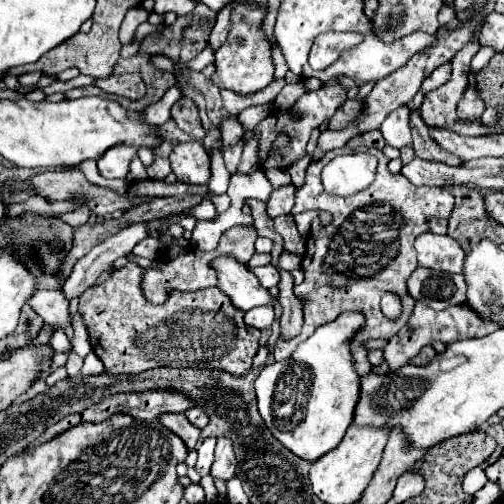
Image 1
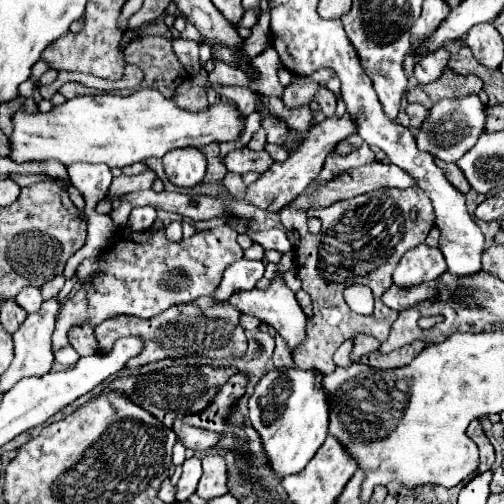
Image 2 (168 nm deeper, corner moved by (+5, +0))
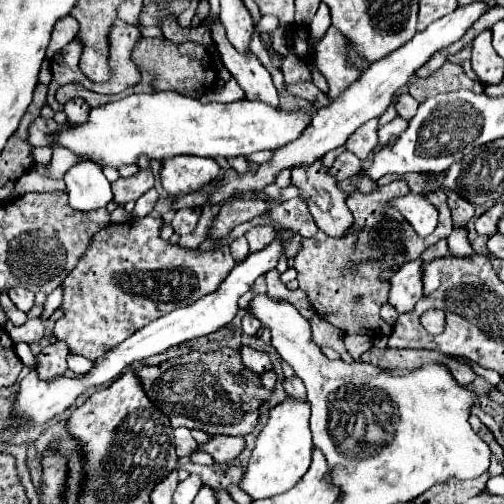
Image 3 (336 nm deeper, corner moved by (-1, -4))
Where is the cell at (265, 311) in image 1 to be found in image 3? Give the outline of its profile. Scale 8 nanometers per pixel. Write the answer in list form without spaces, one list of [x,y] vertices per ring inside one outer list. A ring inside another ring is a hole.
[[[246,314],[244,318],[242,318],[242,332],[244,334],[250,334],[250,336],[254,336],[258,330],[260,330],[260,322],[252,316],[252,314]]]

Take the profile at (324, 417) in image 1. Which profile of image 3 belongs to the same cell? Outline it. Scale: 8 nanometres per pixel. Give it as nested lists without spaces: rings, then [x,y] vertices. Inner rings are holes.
[[[286,396],[284,402],[270,408],[268,422],[258,434],[256,448],[252,450],[252,456],[242,480],[242,490],[248,492],[254,500],[282,494],[290,490],[306,474],[306,468],[310,468],[312,450],[314,450],[308,422],[310,422],[310,402],[306,400],[302,402],[292,396]]]

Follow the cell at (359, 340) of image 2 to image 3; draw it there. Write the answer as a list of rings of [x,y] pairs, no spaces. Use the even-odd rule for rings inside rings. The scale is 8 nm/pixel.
[[[352,334],[352,336],[346,336],[344,338],[344,346],[348,350],[348,354],[354,358],[354,360],[360,360],[360,356],[370,350],[370,346],[374,346],[374,338],[370,336],[362,336],[362,334]]]

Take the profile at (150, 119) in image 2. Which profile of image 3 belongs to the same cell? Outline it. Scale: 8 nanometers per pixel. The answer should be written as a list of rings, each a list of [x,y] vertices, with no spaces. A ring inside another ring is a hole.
[[[152,92],[152,94],[132,94],[122,100],[90,108],[88,120],[84,124],[74,124],[70,128],[62,128],[52,134],[52,142],[56,146],[64,146],[76,156],[90,158],[92,162],[112,168],[122,168],[128,164],[138,164],[140,156],[148,156],[150,160],[168,160],[180,154],[194,154],[206,158],[234,158],[234,156],[250,156],[258,150],[276,150],[292,140],[296,140],[302,130],[308,126],[310,118],[304,112],[286,112],[274,110],[264,102],[252,100],[236,100],[230,104],[202,104],[196,98],[180,96],[176,92]]]

